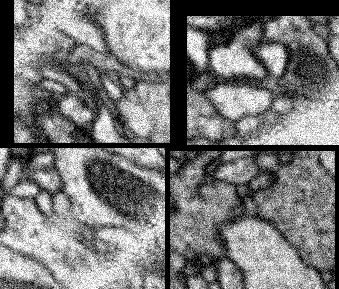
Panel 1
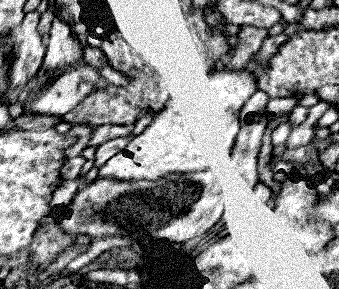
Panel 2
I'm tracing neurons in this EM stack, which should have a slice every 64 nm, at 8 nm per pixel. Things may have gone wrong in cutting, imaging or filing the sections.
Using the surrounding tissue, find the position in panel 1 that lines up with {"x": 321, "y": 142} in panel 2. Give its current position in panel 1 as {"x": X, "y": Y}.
{"x": 0, "y": 154}

